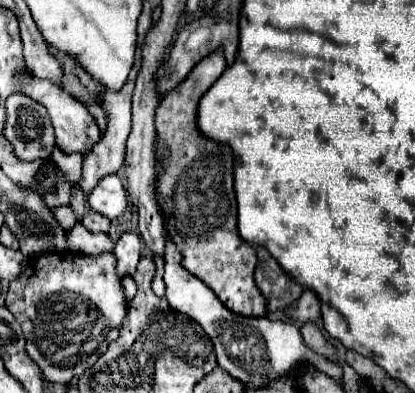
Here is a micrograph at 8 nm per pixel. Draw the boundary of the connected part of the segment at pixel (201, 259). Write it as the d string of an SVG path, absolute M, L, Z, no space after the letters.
M223 48L203 58L191 74L167 94L155 114L159 142L167 142L169 154L169 194L159 194L167 228L183 254L183 266L203 280L219 300L241 316L267 316L267 300L257 290L253 270L257 264L255 248L241 242L237 230L237 198L233 190L235 156L227 144L203 136L197 128L197 104L213 82L225 72Z

